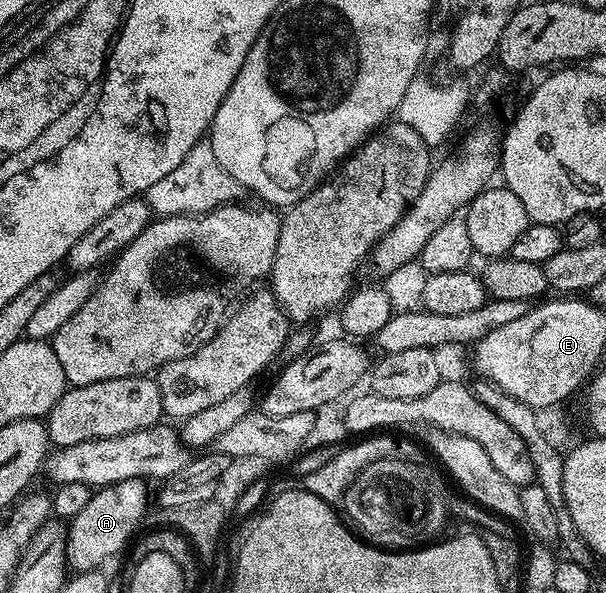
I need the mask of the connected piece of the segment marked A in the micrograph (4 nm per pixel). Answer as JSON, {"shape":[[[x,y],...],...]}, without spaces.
{"shape":[[[128,479],[119,481],[114,487],[94,490],[91,501],[87,501],[87,509],[76,515],[67,527],[65,557],[74,572],[98,570],[105,565],[101,563],[130,546],[133,530],[146,518],[149,499],[151,503],[151,495],[145,492],[145,487],[144,479]]]}

